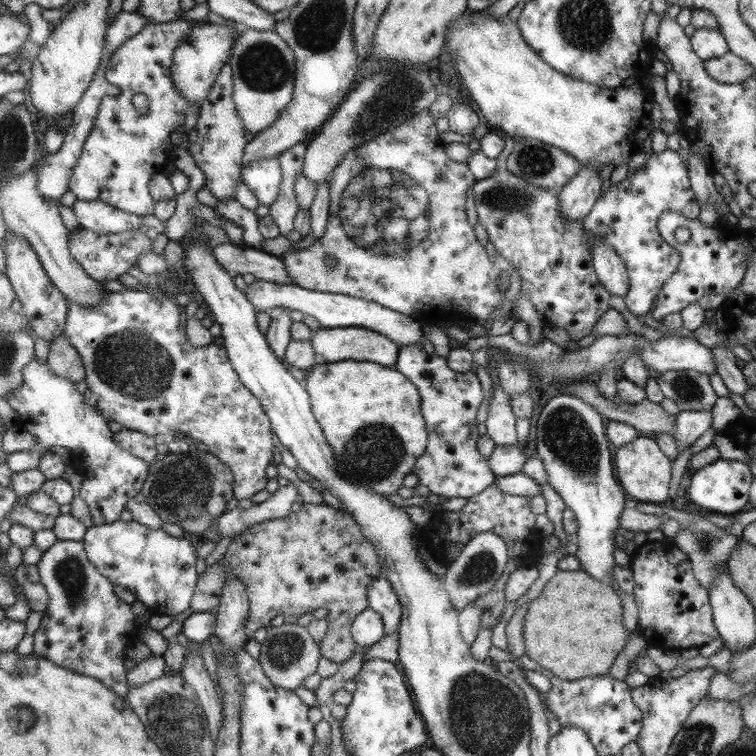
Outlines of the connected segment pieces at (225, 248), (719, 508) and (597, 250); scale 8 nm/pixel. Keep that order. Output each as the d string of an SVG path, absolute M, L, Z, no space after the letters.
M233 242L217 245L215 253L219 266L229 274L252 274L258 280L292 284L283 263L269 253L247 246L237 248Z
M718 459L712 464L696 470L691 476L689 488L682 494L681 499L689 499L693 504L705 508L710 513L734 515L747 504L747 488L751 486L749 468L739 461L725 461Z
M599 236L592 244L593 269L602 285L613 296L625 296L628 289L628 274L623 259L610 249Z

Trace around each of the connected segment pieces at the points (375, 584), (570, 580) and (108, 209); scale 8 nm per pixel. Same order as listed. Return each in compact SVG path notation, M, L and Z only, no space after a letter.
M383 574L374 578L368 586L368 602L368 607L381 617L385 635L398 630L401 624L401 604Z
M581 569L558 570L542 590L539 598L528 604L524 615L524 653L566 681L607 675L630 635L621 624L619 596L607 583L591 578Z
M76 200L70 208L82 229L93 230L97 234L117 234L138 228L142 223L142 218L101 201Z

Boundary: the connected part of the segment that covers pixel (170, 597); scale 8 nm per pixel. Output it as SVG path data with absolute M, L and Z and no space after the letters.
M131 521L92 525L82 538L86 558L113 584L131 592L134 600L143 604L150 614L174 617L190 605L198 582L195 570L195 550L191 538L173 537L161 528L151 530L142 523Z

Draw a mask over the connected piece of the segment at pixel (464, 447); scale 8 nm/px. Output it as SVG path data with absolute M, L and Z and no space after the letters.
M410 344L399 347L393 368L406 375L418 390L421 416L427 432L425 450L415 460L410 474L436 496L468 499L482 493L494 483L495 477L487 466L487 460L483 460L475 448L479 438L475 414L484 399L475 373L455 374L445 366L445 357L429 356L421 345Z

